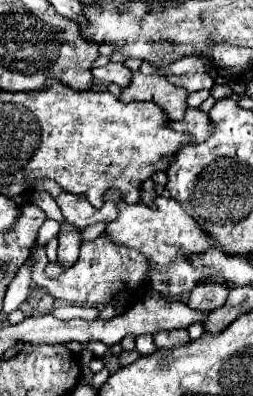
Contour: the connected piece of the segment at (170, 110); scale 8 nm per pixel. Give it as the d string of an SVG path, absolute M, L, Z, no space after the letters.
M133 72L129 86L121 88L121 96L123 102L135 102L135 100L149 100L155 102L169 120L181 120L185 114L185 98L187 98L187 90L173 86L167 82L165 76L157 76L157 74L141 74L141 72Z

